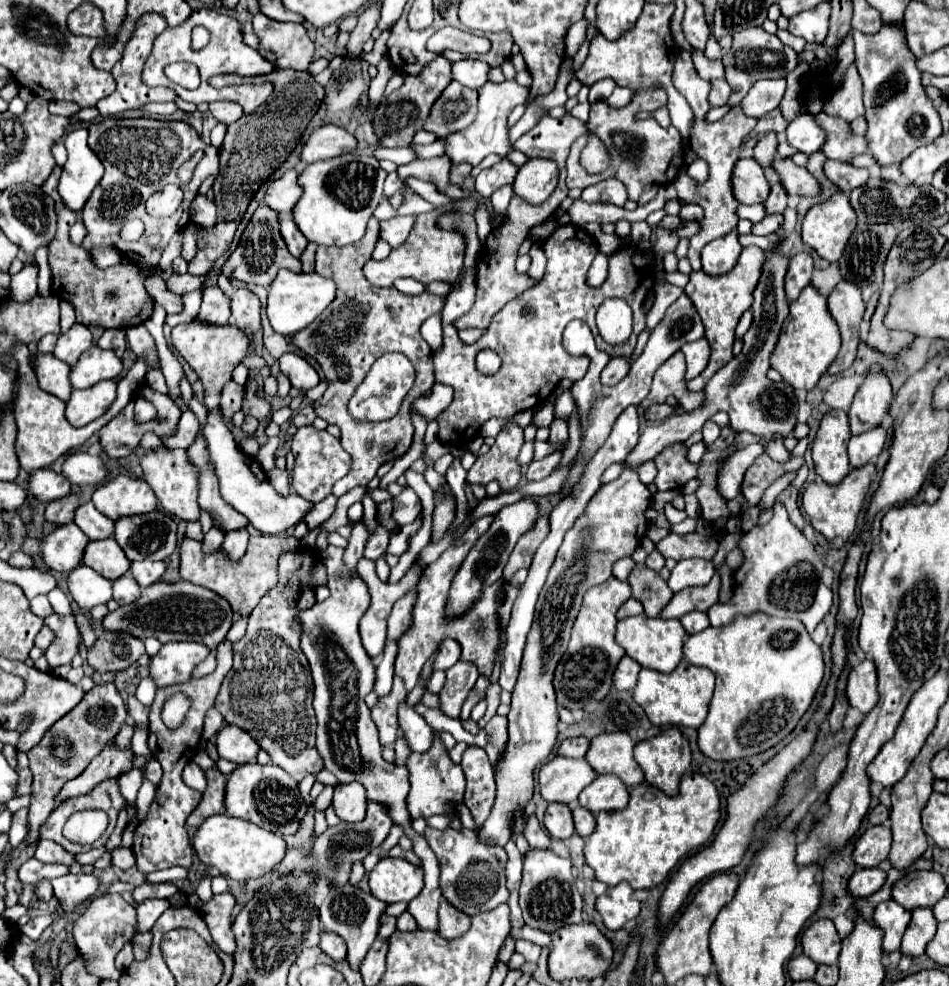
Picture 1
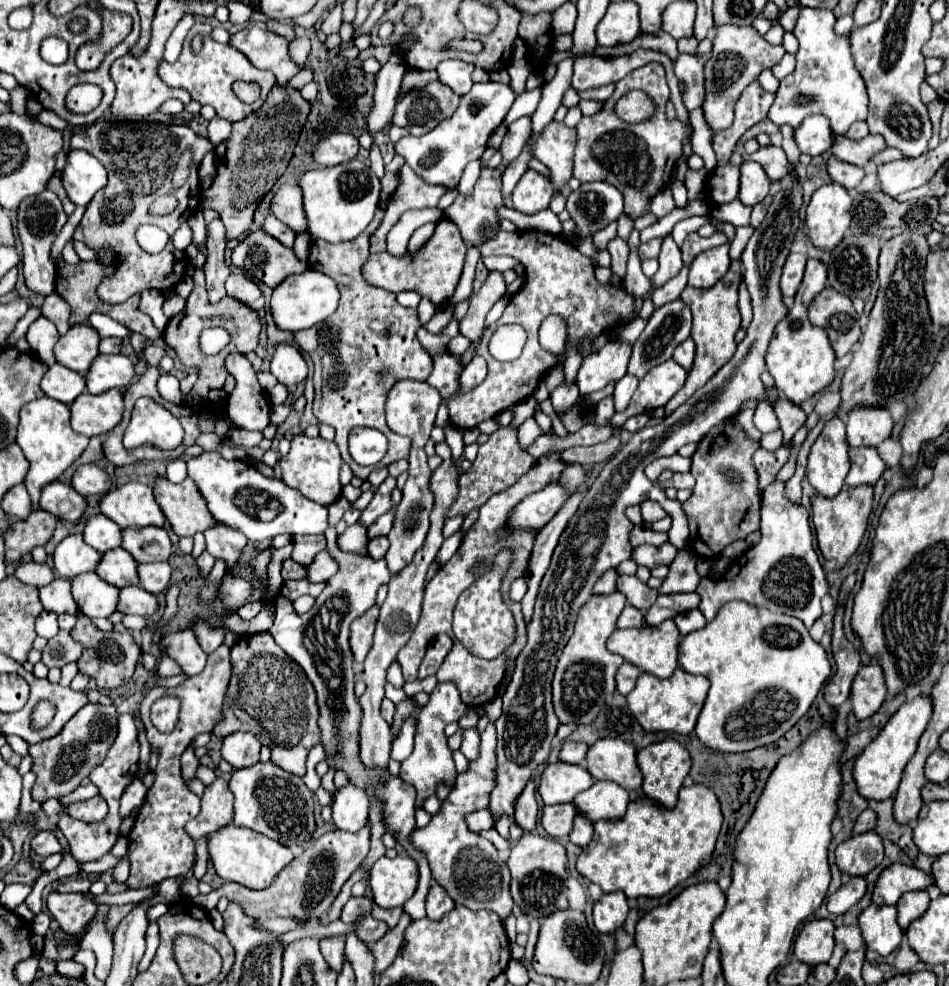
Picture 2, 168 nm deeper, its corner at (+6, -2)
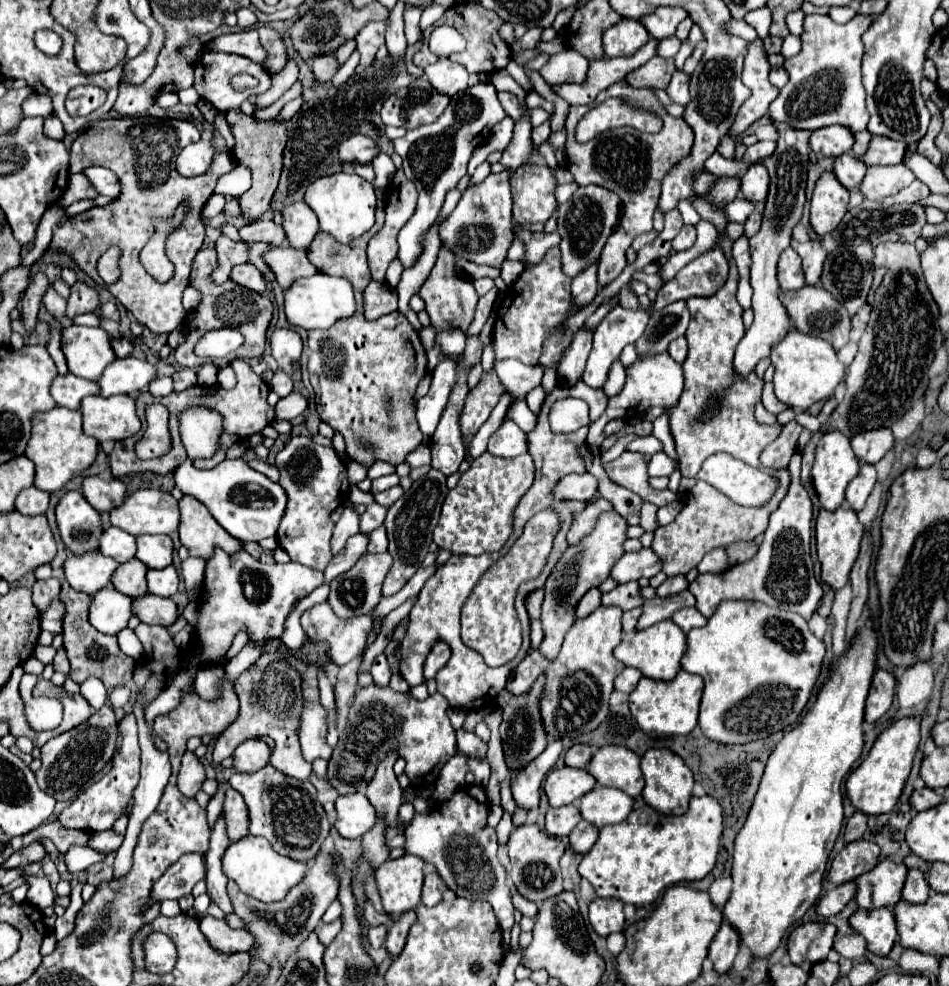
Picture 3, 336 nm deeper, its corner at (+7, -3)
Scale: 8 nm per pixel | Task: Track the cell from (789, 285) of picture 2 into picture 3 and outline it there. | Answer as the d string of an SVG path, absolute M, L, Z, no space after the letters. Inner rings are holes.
M786 248L780 256L778 282L780 282L782 290L800 290L802 286L806 286L800 256L792 248Z

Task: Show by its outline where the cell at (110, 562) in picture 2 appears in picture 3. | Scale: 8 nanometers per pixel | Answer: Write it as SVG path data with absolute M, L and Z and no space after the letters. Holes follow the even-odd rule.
M132 558L116 568L116 574L112 576L112 586L130 598L142 596L146 594L146 572L148 568L138 558Z

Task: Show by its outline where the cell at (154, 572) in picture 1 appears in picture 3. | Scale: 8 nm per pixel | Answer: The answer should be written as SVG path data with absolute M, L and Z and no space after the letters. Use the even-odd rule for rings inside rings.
M166 566L162 570L148 570L146 580L148 580L148 592L156 596L170 598L178 588L178 574L174 566Z

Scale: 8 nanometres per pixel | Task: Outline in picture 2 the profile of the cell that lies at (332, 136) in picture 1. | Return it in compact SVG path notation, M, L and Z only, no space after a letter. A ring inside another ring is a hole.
M333 133L319 141L319 145L313 151L313 157L321 167L331 167L353 159L357 151L359 151L357 137L349 133Z

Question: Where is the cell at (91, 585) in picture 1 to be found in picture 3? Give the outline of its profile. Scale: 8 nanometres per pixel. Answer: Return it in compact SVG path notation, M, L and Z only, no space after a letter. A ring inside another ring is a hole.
M106 586L90 596L90 624L104 634L118 634L126 628L132 612L130 598Z

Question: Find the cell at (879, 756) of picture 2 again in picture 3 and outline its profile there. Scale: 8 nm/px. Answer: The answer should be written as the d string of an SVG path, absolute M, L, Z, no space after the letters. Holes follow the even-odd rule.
M916 716L896 720L878 736L868 756L846 780L846 794L856 806L856 810L864 814L884 814L894 808L902 794L906 778L912 770L912 760L918 750L918 742L920 742L920 718Z

